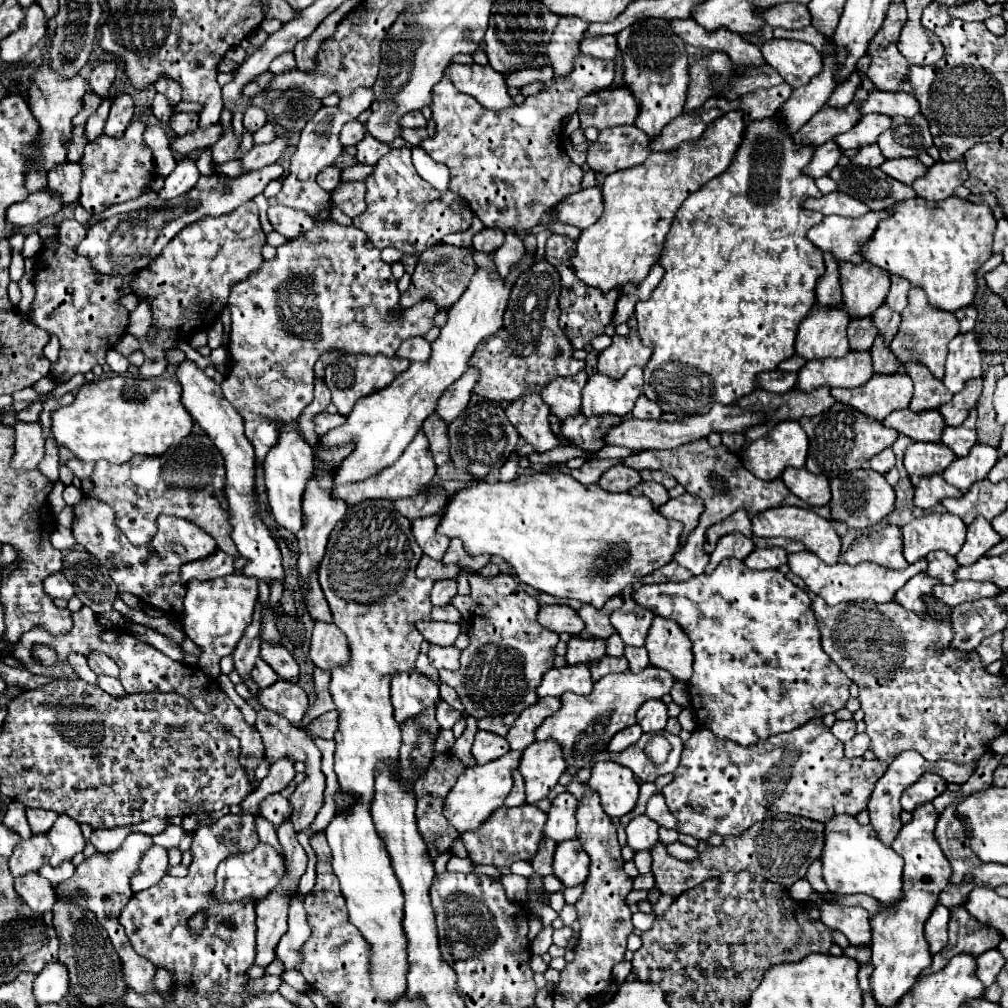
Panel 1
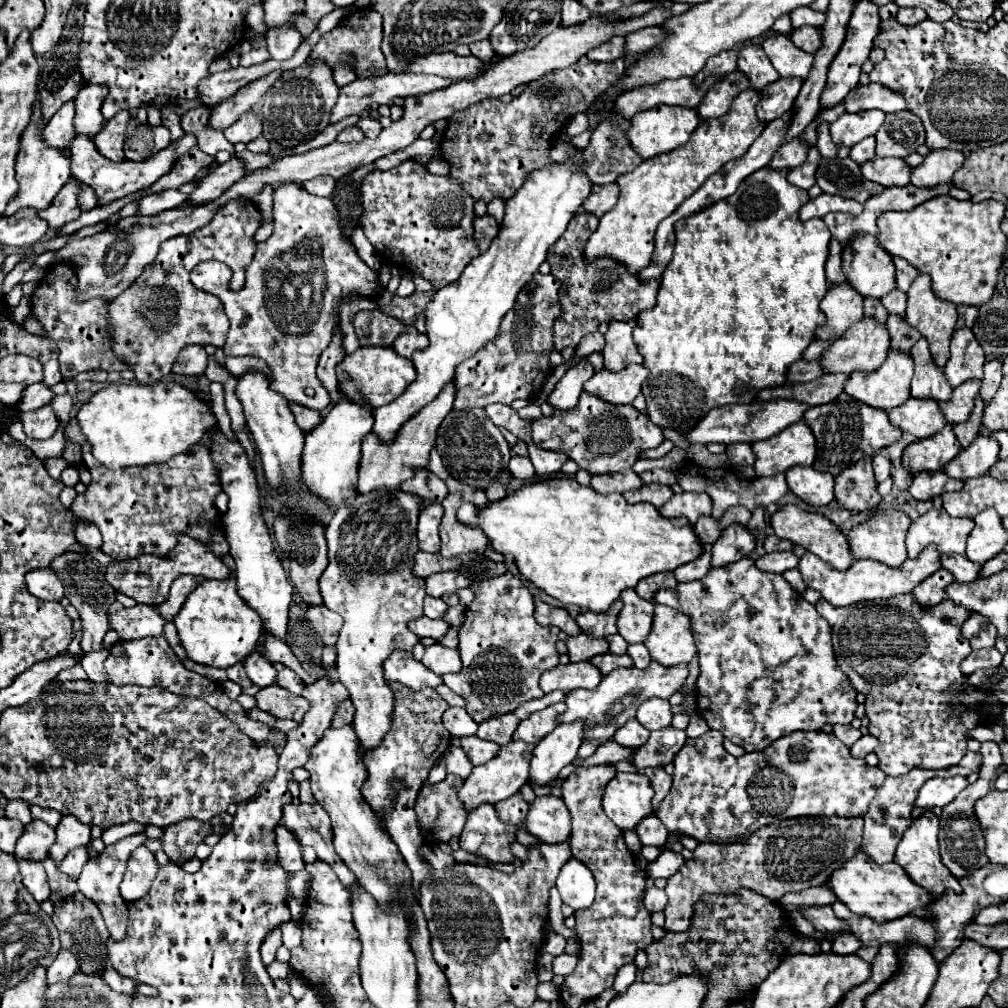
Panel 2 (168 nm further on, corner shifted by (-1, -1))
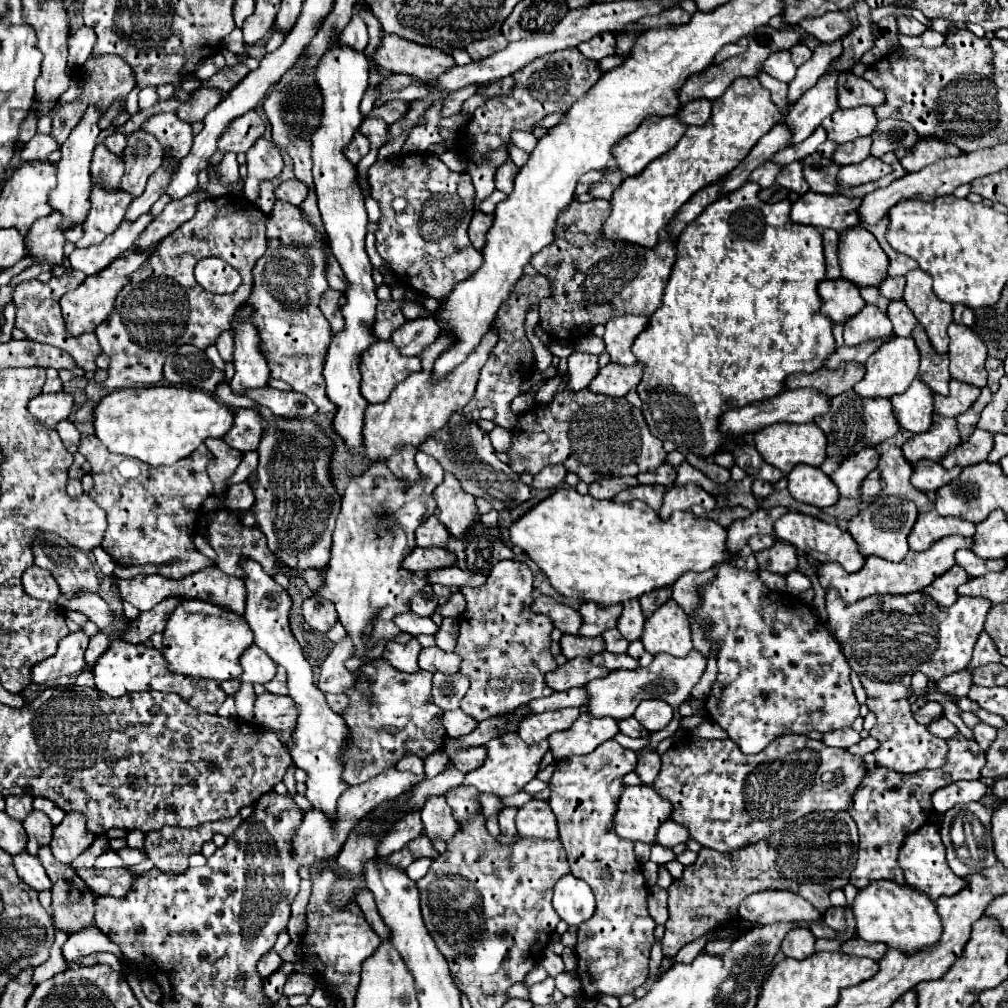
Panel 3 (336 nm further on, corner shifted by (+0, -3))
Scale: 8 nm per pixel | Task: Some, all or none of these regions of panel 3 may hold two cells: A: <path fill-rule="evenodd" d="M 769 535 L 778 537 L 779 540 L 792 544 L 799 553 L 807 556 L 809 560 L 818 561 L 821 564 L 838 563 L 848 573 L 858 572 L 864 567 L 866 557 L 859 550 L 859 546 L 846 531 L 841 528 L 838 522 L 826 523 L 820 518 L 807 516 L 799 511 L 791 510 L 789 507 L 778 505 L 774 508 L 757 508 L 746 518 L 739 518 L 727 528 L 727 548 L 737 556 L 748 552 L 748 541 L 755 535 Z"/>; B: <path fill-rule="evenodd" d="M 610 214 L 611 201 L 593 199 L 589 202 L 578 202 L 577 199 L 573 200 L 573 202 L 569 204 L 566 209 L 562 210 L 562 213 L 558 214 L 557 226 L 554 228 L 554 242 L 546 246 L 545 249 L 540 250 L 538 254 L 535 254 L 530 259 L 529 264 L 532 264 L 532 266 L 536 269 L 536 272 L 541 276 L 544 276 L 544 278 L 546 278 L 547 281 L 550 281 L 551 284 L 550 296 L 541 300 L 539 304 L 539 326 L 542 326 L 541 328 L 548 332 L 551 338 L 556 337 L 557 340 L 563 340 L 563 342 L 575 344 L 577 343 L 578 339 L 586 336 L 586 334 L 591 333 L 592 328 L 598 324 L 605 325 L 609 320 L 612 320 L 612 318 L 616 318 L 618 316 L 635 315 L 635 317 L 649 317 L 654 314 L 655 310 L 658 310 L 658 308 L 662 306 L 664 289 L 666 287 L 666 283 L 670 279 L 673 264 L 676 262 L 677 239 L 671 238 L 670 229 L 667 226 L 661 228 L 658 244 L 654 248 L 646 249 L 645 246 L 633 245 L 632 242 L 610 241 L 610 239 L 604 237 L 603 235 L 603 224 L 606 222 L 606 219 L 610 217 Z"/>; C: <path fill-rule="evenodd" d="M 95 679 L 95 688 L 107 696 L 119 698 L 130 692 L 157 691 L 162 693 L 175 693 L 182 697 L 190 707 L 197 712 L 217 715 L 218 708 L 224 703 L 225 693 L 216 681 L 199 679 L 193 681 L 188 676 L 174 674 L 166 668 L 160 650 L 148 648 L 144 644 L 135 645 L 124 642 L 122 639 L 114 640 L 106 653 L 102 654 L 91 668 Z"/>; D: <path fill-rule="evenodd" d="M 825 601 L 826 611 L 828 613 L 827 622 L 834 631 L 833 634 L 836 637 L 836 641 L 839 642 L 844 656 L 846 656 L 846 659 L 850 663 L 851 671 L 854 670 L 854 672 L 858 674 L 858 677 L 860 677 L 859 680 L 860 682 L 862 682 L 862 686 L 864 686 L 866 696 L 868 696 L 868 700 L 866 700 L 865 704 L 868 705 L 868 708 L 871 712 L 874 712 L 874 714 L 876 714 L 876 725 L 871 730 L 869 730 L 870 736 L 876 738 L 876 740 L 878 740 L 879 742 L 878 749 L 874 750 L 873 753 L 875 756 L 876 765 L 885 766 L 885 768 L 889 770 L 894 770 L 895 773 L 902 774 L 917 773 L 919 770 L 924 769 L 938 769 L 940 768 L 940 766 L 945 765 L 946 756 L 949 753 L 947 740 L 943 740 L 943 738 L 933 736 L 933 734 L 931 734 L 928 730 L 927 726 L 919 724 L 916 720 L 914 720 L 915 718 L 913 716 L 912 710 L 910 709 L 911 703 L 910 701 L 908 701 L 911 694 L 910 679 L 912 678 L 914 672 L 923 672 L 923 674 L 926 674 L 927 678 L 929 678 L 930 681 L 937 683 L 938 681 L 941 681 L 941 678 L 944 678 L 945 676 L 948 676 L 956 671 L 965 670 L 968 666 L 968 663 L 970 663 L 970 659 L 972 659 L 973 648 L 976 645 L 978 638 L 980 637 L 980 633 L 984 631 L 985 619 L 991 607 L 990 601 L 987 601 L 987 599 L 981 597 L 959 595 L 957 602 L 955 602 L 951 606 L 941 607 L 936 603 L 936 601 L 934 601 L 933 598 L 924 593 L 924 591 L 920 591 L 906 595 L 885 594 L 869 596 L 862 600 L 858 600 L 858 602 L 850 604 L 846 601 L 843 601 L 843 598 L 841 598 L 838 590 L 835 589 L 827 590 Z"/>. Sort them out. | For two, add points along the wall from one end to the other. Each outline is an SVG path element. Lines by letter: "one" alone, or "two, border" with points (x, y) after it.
A: two, border (791, 510), (784, 513), (773, 524), (774, 535)
B: one
C: one
D: one

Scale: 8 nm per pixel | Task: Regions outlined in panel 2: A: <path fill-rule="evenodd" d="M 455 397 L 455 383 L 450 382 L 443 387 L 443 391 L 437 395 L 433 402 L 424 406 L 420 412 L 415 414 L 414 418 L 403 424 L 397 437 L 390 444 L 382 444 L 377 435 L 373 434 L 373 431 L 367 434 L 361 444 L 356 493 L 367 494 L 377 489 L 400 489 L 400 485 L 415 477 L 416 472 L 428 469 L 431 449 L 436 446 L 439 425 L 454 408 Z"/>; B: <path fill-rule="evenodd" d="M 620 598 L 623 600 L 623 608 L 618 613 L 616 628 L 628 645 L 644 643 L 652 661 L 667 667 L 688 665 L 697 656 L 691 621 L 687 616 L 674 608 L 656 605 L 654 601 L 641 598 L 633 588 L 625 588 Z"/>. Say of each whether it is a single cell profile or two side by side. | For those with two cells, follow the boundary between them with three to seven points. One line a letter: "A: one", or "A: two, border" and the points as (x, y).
A: one
B: two, border (655, 604), (651, 629), (644, 643)

